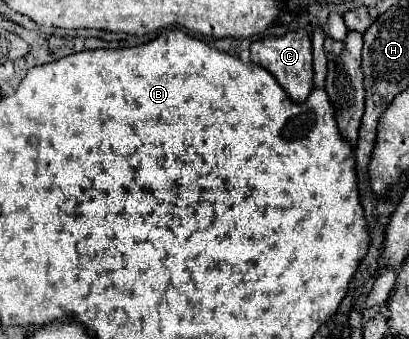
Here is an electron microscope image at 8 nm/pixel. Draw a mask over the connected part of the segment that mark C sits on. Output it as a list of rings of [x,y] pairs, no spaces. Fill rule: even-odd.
[[[307,30],[287,32],[285,36],[265,36],[251,44],[251,60],[263,68],[267,68],[275,80],[289,92],[291,100],[303,102],[307,100],[313,88],[313,56],[311,56],[311,34]]]

